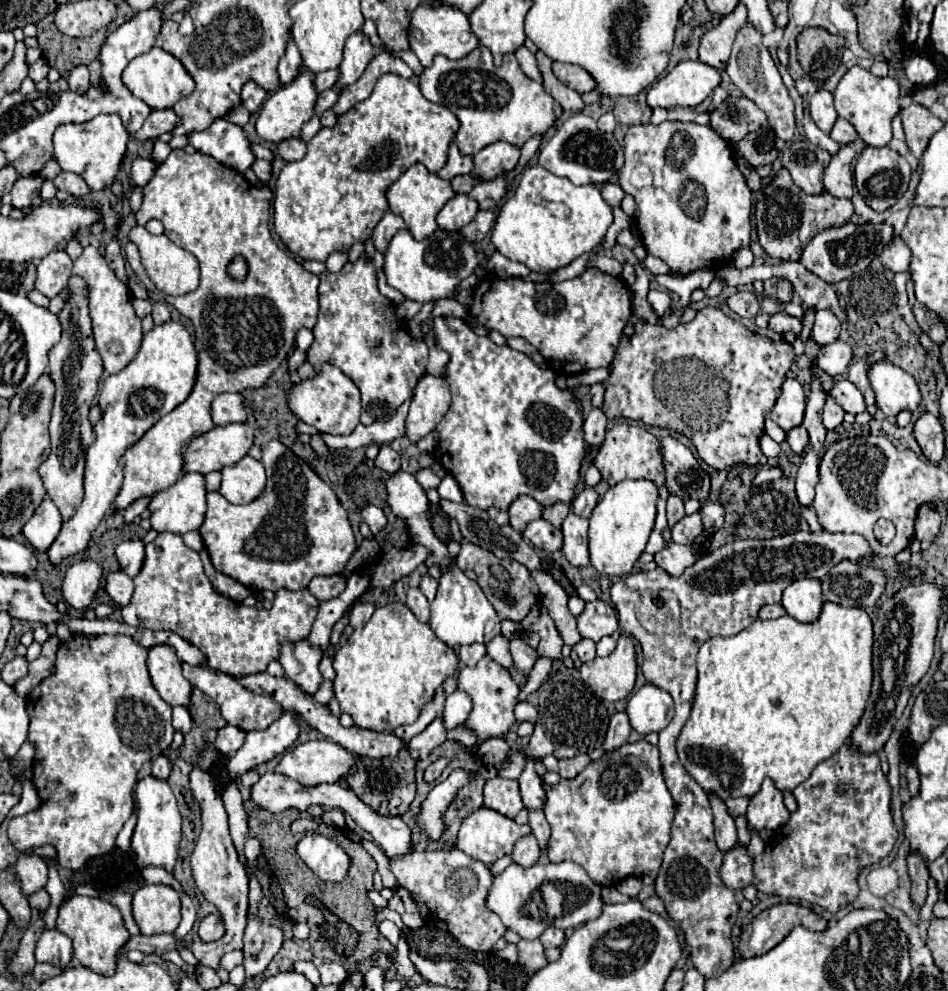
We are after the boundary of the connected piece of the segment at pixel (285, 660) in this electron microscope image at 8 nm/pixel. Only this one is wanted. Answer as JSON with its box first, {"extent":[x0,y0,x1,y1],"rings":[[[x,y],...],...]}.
{"extent":[280,640,322,695],"rings":[[[308,640],[286,642],[280,648],[280,664],[286,672],[286,678],[300,686],[304,692],[313,695],[322,683],[320,660],[322,650],[314,648]]]}

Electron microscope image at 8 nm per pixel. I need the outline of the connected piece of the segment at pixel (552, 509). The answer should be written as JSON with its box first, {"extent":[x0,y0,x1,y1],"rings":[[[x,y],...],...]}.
{"extent":[542,502,570,528],"rings":[[[556,502],[556,504],[552,504],[552,506],[546,506],[546,508],[544,508],[542,518],[544,518],[544,520],[548,520],[550,524],[554,524],[554,526],[558,528],[558,526],[562,526],[562,520],[566,518],[566,514],[568,514],[568,512],[570,512],[568,504],[564,504],[564,502]]]}

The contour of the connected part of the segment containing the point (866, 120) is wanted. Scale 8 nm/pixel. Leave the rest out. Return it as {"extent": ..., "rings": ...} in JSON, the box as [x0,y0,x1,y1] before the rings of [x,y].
{"extent":[834,66,900,148],"rings":[[[854,66],[840,80],[834,92],[834,106],[836,106],[838,116],[848,120],[868,146],[882,148],[892,140],[892,120],[900,112],[898,96],[900,96],[900,86],[894,78],[890,76],[878,78],[870,74],[868,70]]]}

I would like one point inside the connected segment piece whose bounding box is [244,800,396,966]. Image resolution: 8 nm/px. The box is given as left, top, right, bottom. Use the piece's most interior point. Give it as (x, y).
(335, 912)

